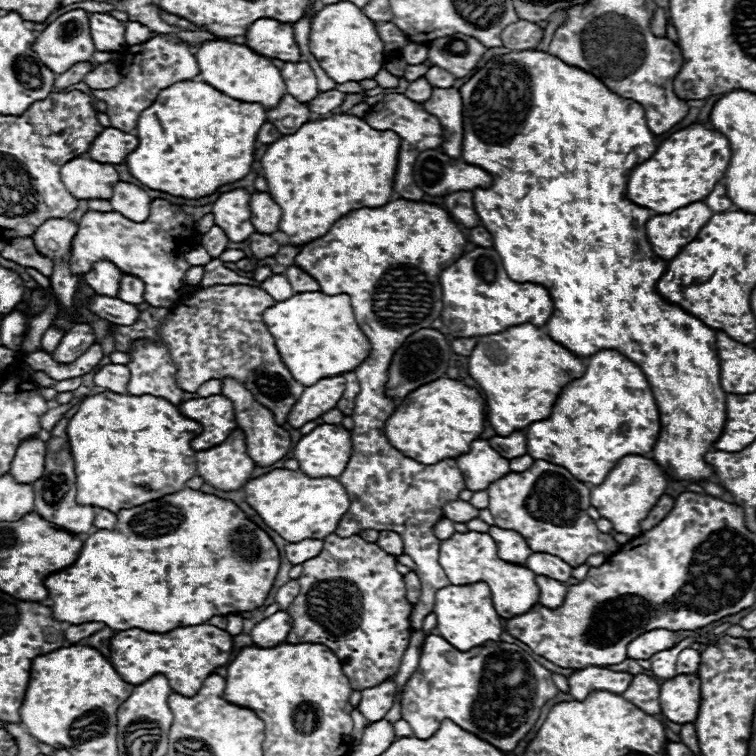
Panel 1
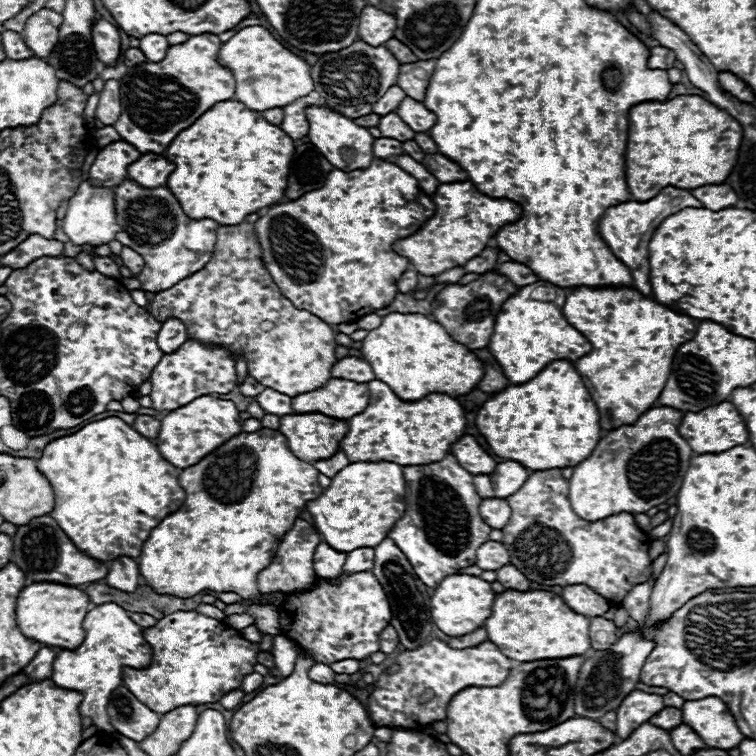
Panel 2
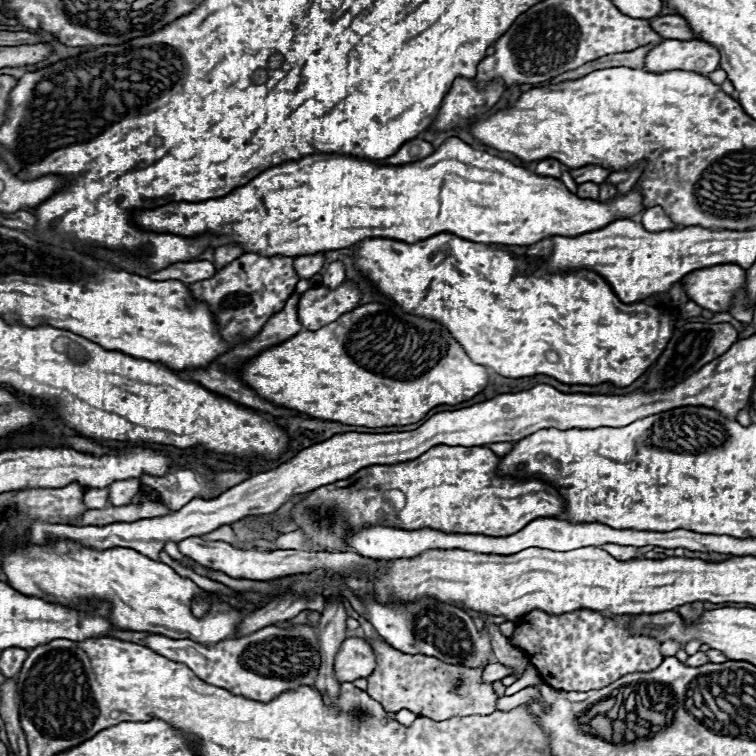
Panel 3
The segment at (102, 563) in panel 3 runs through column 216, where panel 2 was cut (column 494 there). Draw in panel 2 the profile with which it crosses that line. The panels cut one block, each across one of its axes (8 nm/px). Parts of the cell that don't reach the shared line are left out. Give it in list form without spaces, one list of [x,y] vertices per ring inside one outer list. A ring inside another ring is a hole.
[[[546,590],[498,594],[492,606],[492,616],[484,622],[488,640],[492,640],[504,656],[518,662],[570,658],[590,650],[590,618],[572,612],[564,600]]]

